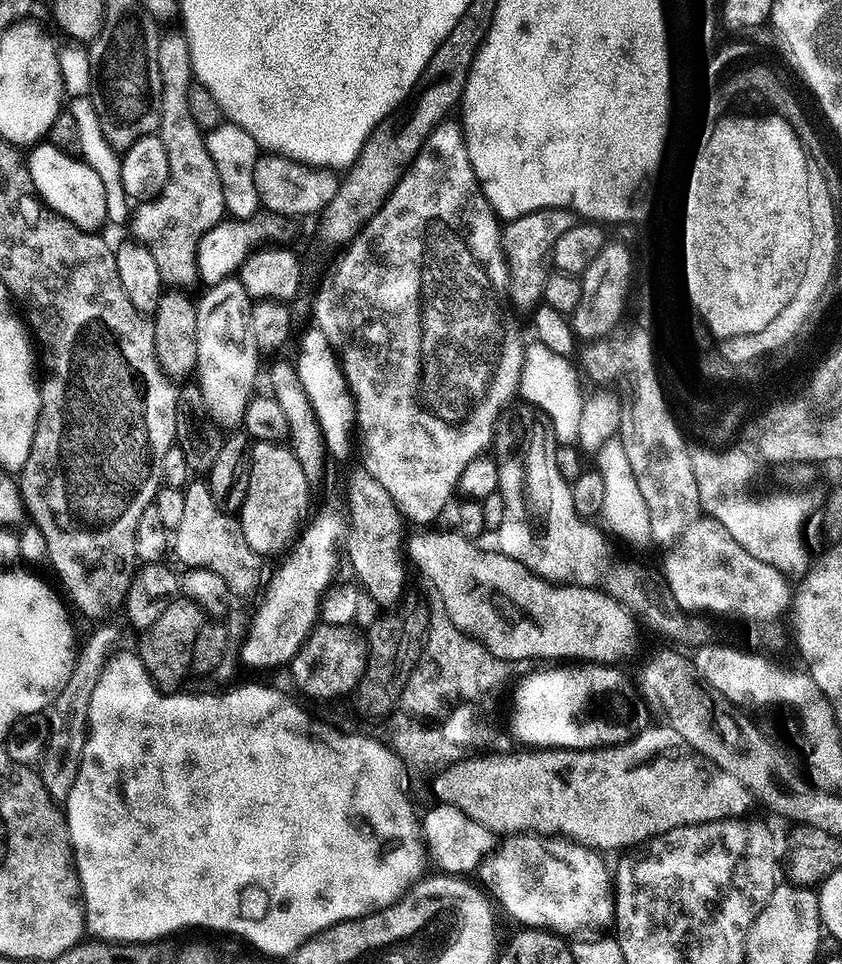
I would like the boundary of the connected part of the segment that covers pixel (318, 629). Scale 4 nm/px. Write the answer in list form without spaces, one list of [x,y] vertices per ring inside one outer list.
[[[317,623],[308,641],[292,660],[290,671],[300,683],[300,692],[312,700],[336,700],[339,696],[355,693],[360,679],[368,665],[368,642],[363,635],[355,632],[355,627],[343,624],[334,626]]]

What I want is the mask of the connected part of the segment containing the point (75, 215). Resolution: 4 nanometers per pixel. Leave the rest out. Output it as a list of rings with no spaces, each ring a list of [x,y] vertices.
[[[41,142],[27,153],[26,159],[36,194],[48,207],[87,232],[96,232],[100,227],[105,227],[108,211],[106,190],[102,190],[102,178],[98,178],[94,169],[85,164],[79,155],[64,152],[58,146]]]

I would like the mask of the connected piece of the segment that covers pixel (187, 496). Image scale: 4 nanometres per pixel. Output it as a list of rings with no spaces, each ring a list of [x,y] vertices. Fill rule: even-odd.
[[[200,478],[189,479],[183,489],[184,501],[182,502],[182,522],[174,529],[174,556],[181,560],[184,568],[205,568],[214,570],[214,574],[221,576],[230,586],[230,590],[237,596],[244,596],[247,592],[252,592],[256,587],[261,587],[260,564],[262,557],[250,548],[250,542],[246,542],[246,534],[242,534],[242,526],[235,515],[227,516],[223,512],[221,505],[212,497],[207,483]]]

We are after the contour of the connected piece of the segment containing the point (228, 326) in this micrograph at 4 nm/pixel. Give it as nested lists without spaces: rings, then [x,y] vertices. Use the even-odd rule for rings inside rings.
[[[239,277],[224,278],[222,282],[209,285],[205,294],[197,301],[197,327],[198,327],[198,358],[196,359],[196,371],[198,386],[202,396],[202,406],[210,420],[219,426],[226,424],[241,425],[244,420],[245,408],[252,397],[254,382],[258,374],[259,349],[248,341],[247,312],[252,302],[245,287],[242,286]]]

